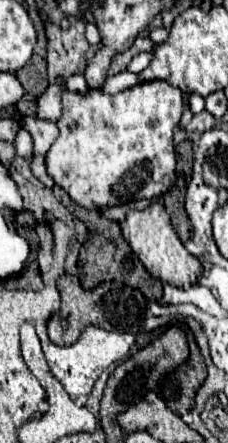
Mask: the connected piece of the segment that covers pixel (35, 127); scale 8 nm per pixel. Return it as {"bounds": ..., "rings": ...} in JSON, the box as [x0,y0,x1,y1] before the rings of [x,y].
{"bounds":[21,116,59,188],"rings":[[[25,116],[21,118],[21,128],[25,128],[33,142],[35,142],[35,152],[33,152],[33,174],[45,184],[48,188],[53,188],[55,183],[49,176],[47,176],[47,170],[45,170],[45,154],[47,150],[51,148],[51,144],[55,142],[55,138],[59,136],[59,128],[55,122],[47,122],[47,120],[39,120],[39,118],[33,118],[33,116]]]}

